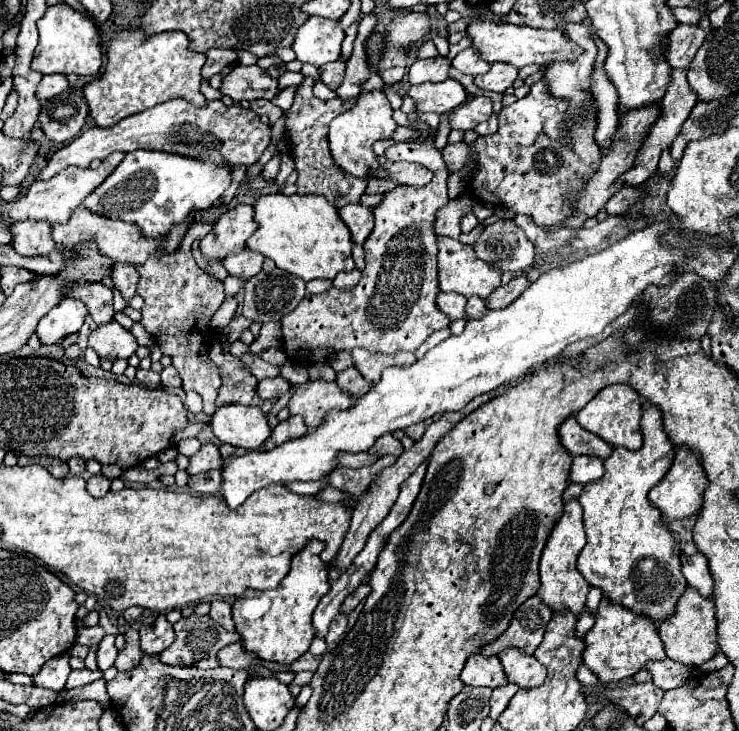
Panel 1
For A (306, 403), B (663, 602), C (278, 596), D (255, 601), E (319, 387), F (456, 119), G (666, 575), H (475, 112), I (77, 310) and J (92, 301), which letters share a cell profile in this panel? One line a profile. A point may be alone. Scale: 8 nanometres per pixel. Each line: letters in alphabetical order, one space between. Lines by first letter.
A E
B G
C D
F H
I
J

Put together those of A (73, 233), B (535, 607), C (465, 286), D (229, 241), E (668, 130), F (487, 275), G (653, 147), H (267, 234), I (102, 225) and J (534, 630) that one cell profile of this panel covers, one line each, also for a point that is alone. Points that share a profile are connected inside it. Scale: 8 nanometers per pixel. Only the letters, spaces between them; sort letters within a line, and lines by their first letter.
A I
B J
C F
D
E G
H

